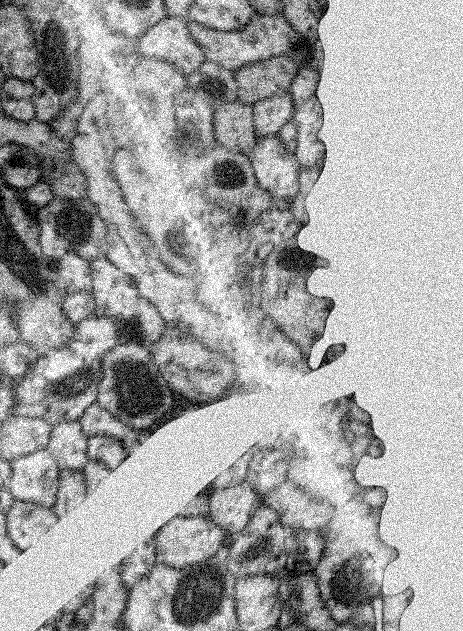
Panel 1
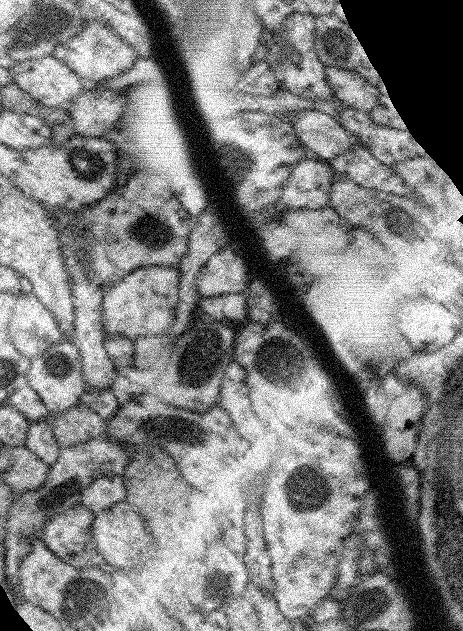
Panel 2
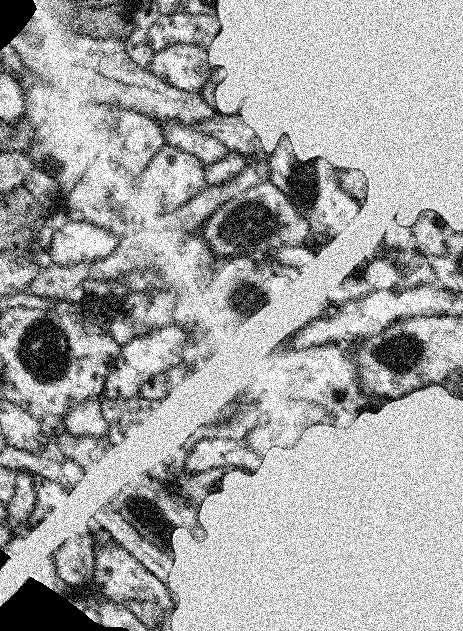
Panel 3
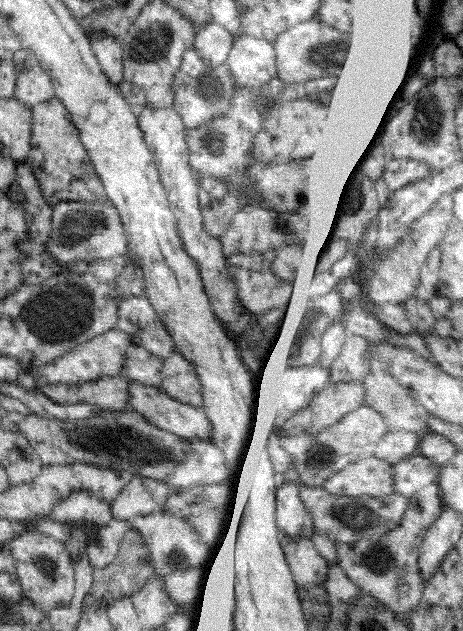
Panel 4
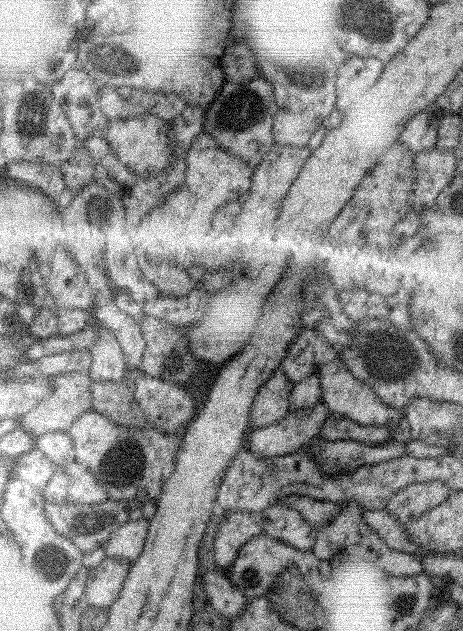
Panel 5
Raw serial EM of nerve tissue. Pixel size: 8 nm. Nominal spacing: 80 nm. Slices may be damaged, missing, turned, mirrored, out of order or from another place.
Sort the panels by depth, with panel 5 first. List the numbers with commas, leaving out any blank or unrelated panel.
5, 4, 1, 3, 2

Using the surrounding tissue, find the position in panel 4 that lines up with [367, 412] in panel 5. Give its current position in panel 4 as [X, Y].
[69, 372]

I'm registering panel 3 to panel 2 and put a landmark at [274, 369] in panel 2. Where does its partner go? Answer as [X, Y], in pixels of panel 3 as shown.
[258, 295]

